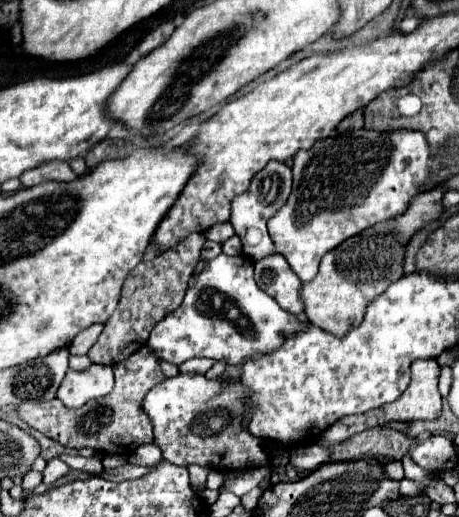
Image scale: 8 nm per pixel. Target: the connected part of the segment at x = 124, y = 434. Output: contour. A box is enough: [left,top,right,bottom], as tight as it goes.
[18,346,166,456]

